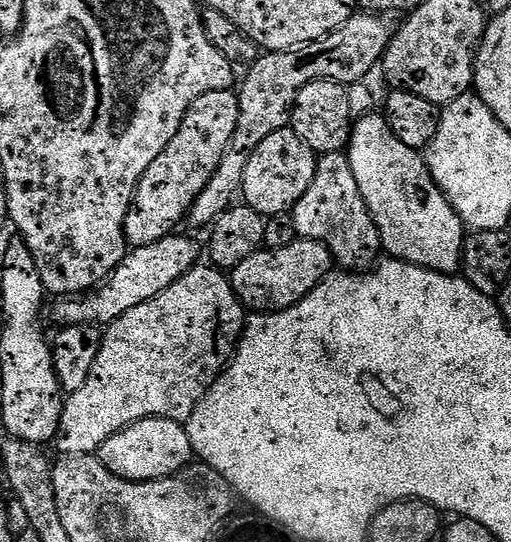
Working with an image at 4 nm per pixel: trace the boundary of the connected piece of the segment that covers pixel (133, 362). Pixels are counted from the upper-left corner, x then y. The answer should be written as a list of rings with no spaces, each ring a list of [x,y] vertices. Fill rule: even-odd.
[[[195,266],[191,272],[184,274],[184,278],[172,282],[168,290],[128,310],[128,314],[105,329],[100,354],[96,354],[88,382],[65,397],[56,437],[56,445],[62,456],[97,453],[100,445],[112,438],[112,434],[138,420],[157,418],[185,422],[192,418],[196,406],[233,360],[248,319],[238,295],[232,290],[227,273],[213,266],[202,267]]]

